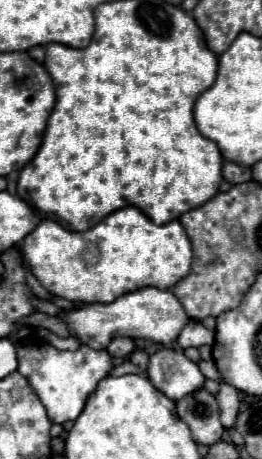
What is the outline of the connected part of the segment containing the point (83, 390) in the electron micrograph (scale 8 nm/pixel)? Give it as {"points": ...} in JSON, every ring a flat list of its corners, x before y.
{"points":[[48,343,18,347,18,371,38,393,52,423,74,421,82,413,98,381,108,377,112,367,114,365,108,351,94,351,86,345,80,345,76,351,58,351]]}

